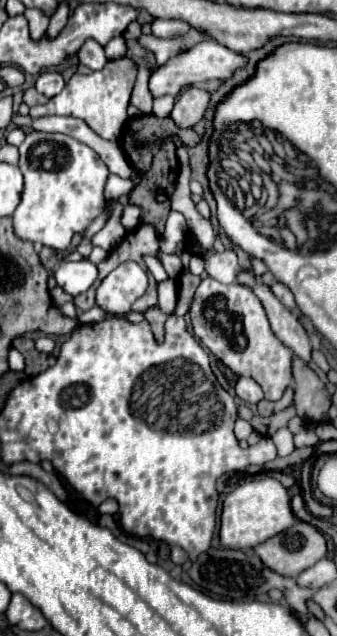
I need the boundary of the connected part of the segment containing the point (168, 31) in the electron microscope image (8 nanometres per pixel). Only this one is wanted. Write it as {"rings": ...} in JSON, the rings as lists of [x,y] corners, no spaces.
{"rings":[[[156,19],[152,23],[152,35],[154,37],[176,37],[190,31],[190,25],[176,19]]]}

